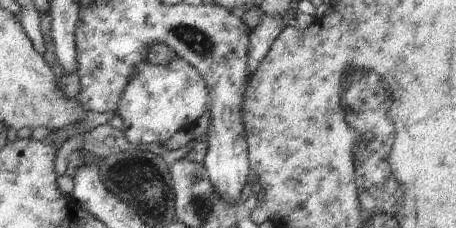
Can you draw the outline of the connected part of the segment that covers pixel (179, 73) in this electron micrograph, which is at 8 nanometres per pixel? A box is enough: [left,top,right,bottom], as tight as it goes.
[116,57,211,145]

